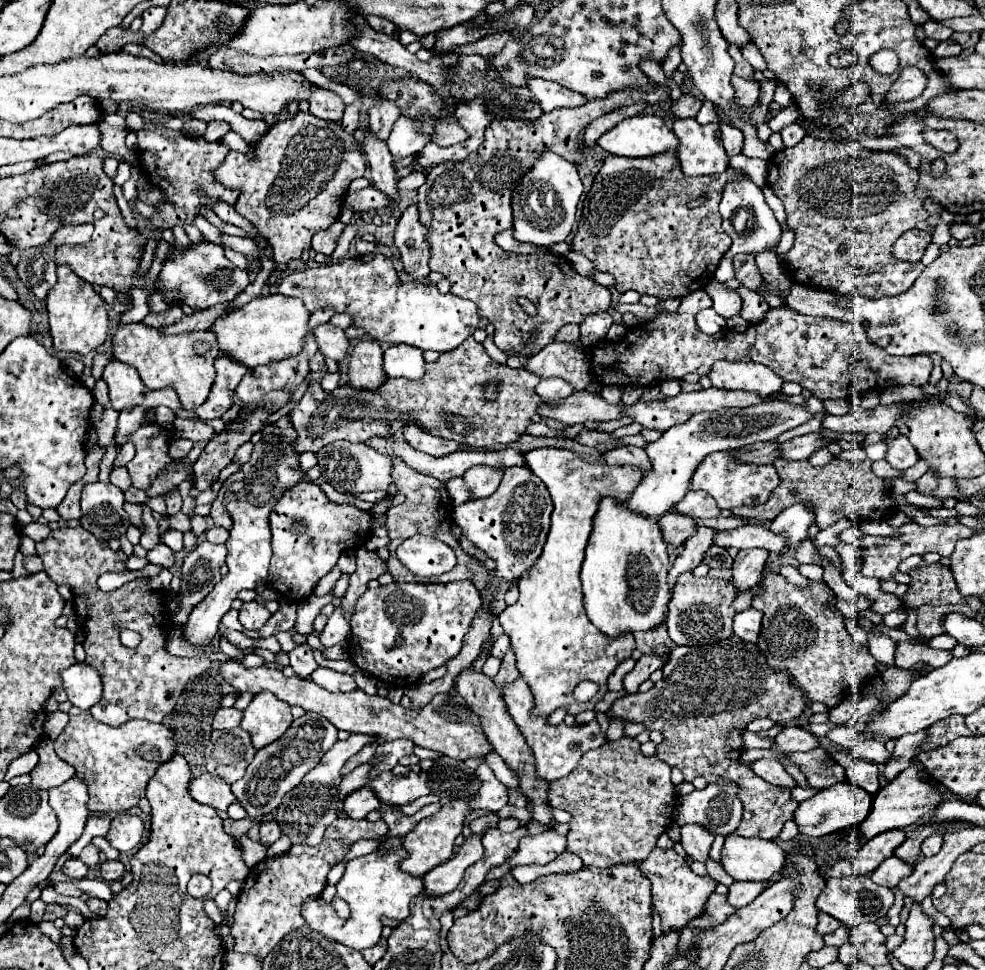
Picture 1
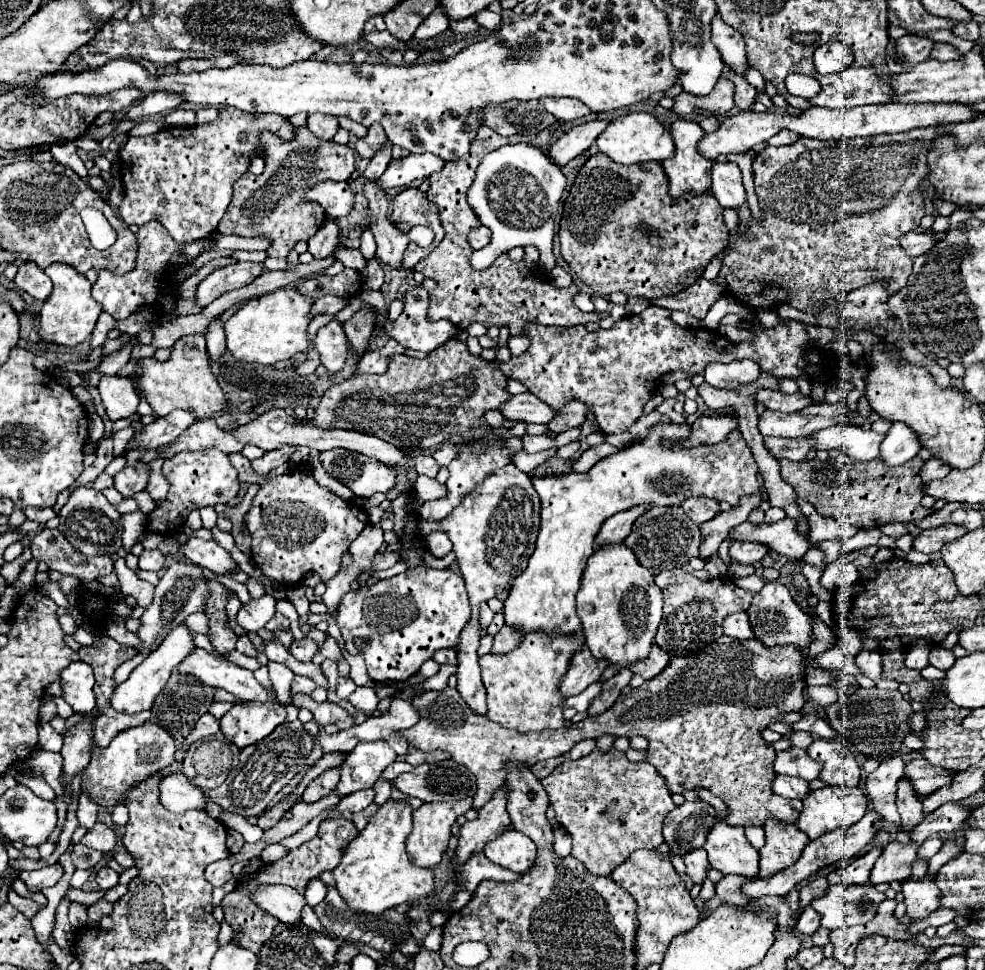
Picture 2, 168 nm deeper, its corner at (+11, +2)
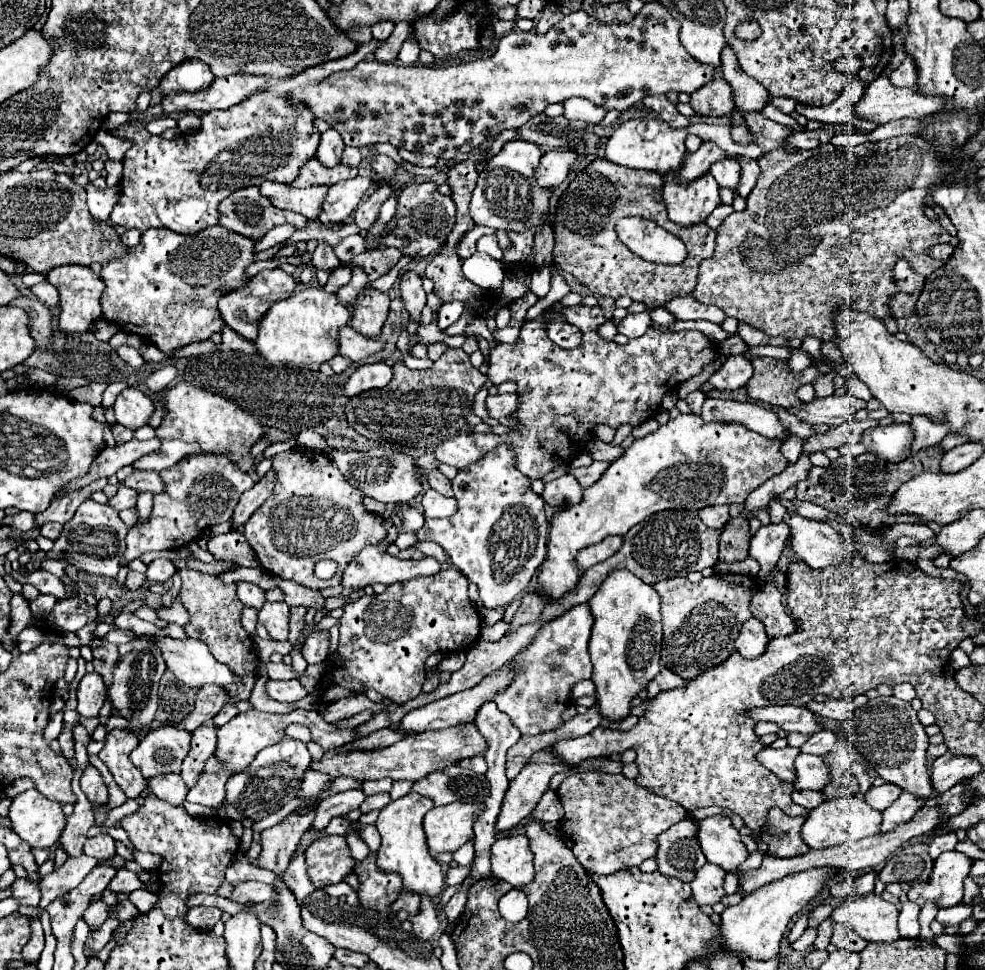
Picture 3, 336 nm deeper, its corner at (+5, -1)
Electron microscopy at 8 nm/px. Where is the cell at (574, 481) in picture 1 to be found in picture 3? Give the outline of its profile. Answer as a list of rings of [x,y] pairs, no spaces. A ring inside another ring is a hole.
[[[680,414],[656,432],[634,440],[624,456],[610,464],[602,480],[584,490],[580,504],[554,514],[548,556],[538,574],[538,592],[546,600],[562,598],[582,574],[574,566],[578,550],[598,544],[606,536],[624,536],[650,514],[668,508],[702,510],[714,504],[744,504],[752,490],[788,466],[780,444],[780,440],[760,436],[742,424],[704,422],[700,414]]]

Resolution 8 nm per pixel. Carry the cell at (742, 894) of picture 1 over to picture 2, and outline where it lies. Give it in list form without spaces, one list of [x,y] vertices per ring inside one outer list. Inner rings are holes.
[[[870,811],[870,813],[866,813],[858,823],[854,823],[850,829],[836,829],[836,831],[824,833],[822,837],[810,841],[810,843],[804,847],[802,857],[800,857],[792,867],[776,873],[772,879],[758,879],[758,877],[756,877],[756,879],[748,879],[748,881],[740,887],[740,891],[742,891],[744,897],[750,897],[750,899],[762,897],[762,895],[786,895],[794,885],[802,883],[804,879],[808,879],[810,875],[814,875],[816,871],[820,871],[822,867],[826,867],[826,865],[830,865],[830,863],[854,859],[854,857],[862,851],[862,847],[864,847],[866,843],[870,843],[872,835],[878,831],[878,827],[880,827],[880,815],[874,813],[874,811]]]

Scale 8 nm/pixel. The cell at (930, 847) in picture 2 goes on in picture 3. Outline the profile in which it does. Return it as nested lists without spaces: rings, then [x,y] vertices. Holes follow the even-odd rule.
[[[946,832],[946,834],[938,834],[930,840],[928,844],[928,852],[932,858],[938,858],[942,852],[946,850],[954,850],[954,846],[958,844],[958,838],[954,832]]]

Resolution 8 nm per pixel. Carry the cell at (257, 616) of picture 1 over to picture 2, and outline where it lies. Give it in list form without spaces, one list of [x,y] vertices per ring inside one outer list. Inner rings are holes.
[[[266,593],[260,599],[254,599],[248,605],[242,605],[236,615],[236,623],[246,631],[258,631],[276,613],[274,605],[276,605],[276,599]]]

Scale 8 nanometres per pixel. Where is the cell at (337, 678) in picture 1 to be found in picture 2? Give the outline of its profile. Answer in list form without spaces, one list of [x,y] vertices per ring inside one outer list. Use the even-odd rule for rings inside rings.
[[[296,675],[292,681],[292,693],[312,693],[316,689],[316,683],[310,677]]]

